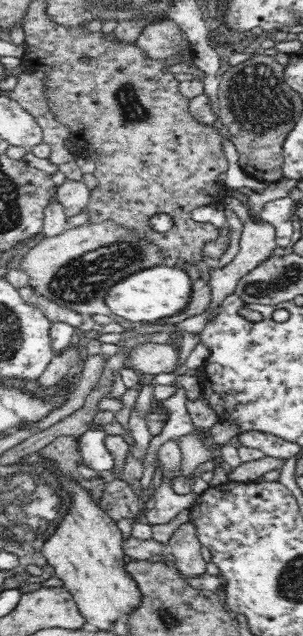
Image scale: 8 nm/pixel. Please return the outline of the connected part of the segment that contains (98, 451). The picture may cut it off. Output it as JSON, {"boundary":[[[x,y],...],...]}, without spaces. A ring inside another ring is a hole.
{"boundary":[[[89,431],[79,437],[78,450],[82,457],[82,464],[94,472],[105,472],[114,467],[111,454],[104,446],[107,437],[104,431]]]}

